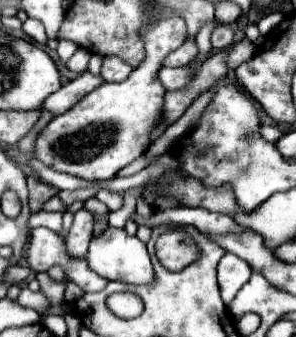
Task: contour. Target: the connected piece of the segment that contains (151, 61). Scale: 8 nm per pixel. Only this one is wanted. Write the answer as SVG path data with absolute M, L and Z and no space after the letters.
M166 13L164 19L152 27L146 27L142 37L146 41L146 59L140 63L140 67L134 69L126 81L104 83L88 93L70 111L56 115L38 135L38 151L32 157L38 157L44 165L54 167L56 171L70 173L86 181L100 181L114 177L124 165L132 163L150 147L150 135L162 119L166 93L158 79L158 71L162 69L166 55L176 51L188 39L188 31L182 17Z

